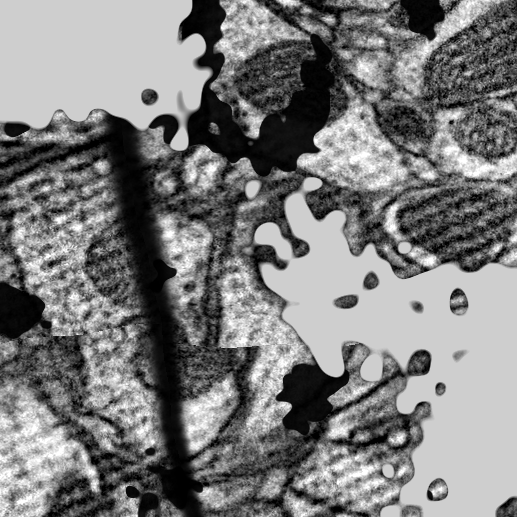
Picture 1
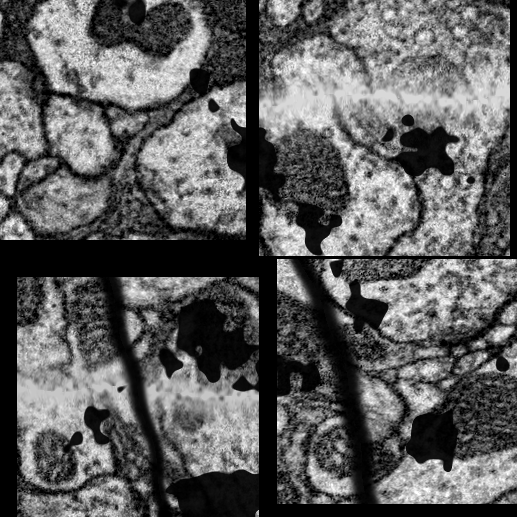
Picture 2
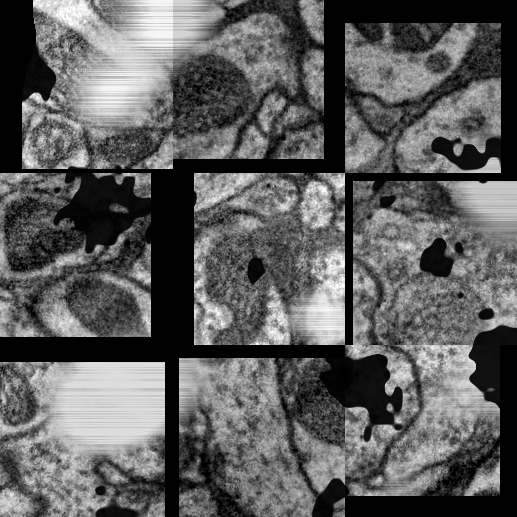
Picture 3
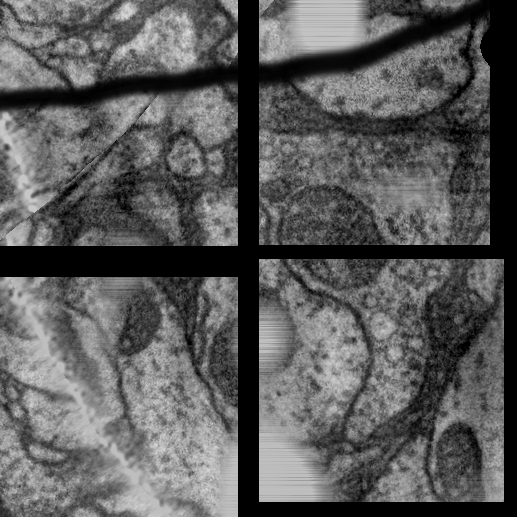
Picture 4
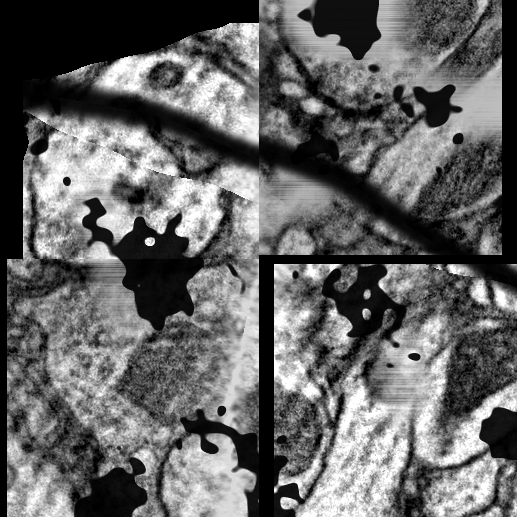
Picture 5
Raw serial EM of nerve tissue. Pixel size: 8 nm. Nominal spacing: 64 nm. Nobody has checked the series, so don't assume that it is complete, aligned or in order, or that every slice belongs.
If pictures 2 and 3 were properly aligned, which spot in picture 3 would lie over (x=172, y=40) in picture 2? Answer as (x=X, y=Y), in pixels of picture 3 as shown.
(x=434, y=32)

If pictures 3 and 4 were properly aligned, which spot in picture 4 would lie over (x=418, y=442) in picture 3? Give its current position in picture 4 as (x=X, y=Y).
(x=378, y=397)

